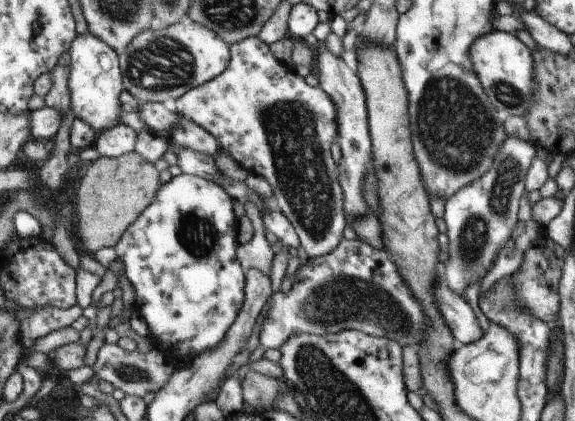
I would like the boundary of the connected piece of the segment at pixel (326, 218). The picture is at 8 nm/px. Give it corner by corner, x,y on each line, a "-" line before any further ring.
259,36
248,37
239,43
231,45
230,48
232,49
232,60
229,62
228,68
219,77
216,77
207,84
190,89
183,97
176,100
176,111
196,121
201,127
212,133
218,139
221,149
227,151
249,173
263,176
267,179
273,186
277,207
281,209
296,227
300,243
308,254
309,259
325,256
339,245
341,239
343,239
341,231
346,226
346,217
343,210
344,192
337,185
338,167
335,167
335,163
329,157
329,145
335,141
335,135
339,132
336,124
336,121
339,120
339,114
336,113
336,104
318,85
310,86
299,73
295,73
292,67
281,63
273,55
270,45
265,43

